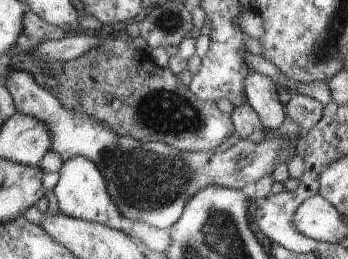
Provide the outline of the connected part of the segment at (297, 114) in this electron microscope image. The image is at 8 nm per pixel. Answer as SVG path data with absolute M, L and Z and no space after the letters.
M294 91L286 107L290 120L297 123L305 132L318 125L326 109L323 103L313 97Z

